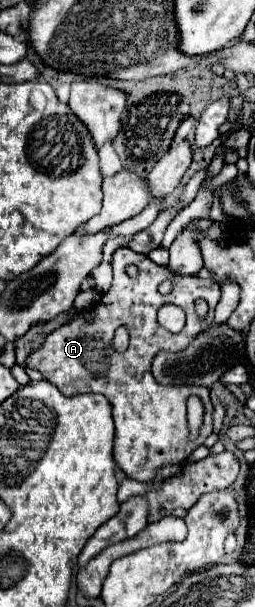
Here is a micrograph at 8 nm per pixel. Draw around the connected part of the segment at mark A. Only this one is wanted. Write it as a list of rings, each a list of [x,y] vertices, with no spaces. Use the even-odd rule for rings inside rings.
[[[121,247],[113,253],[113,283],[109,291],[101,293],[99,301],[91,307],[95,319],[85,321],[83,317],[75,317],[59,329],[45,335],[45,341],[39,349],[31,351],[25,359],[25,365],[37,369],[49,383],[57,385],[57,389],[65,395],[77,393],[101,393],[113,405],[115,419],[115,447],[113,457],[115,463],[123,469],[123,473],[137,481],[149,481],[157,473],[159,467],[167,463],[181,463],[187,459],[213,431],[213,405],[209,399],[207,387],[193,385],[161,385],[151,375],[151,361],[157,351],[183,351],[203,329],[211,327],[215,305],[219,301],[219,283],[211,279],[201,279],[197,275],[169,275],[169,269],[153,263],[147,255],[139,255],[129,247]],[[125,265],[139,265],[139,277],[129,279],[125,275]],[[163,281],[173,283],[173,291],[169,295],[161,295],[157,291]],[[195,299],[205,299],[209,303],[209,313],[205,319],[197,319],[195,315]],[[163,303],[173,303],[187,313],[187,325],[179,333],[169,333],[157,323],[157,309]],[[127,325],[131,341],[127,351],[119,353],[113,347],[115,329]],[[189,395],[199,395],[205,403],[205,415],[209,419],[203,421],[201,433],[195,441],[189,441],[187,431],[187,409],[185,401]]]

